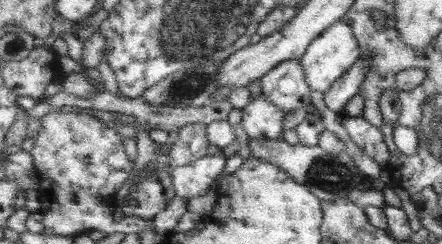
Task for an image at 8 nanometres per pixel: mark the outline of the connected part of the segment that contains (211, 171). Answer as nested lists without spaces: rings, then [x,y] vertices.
[[[214,151],[205,157],[195,160],[193,164],[173,168],[171,175],[176,194],[189,199],[194,196],[204,196],[218,183],[220,174],[226,168],[227,158]]]

